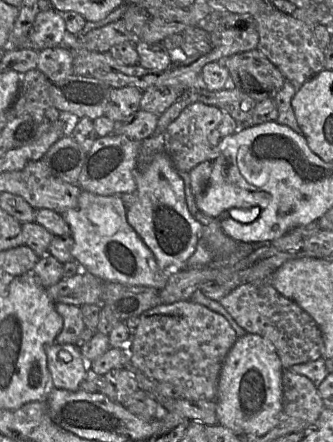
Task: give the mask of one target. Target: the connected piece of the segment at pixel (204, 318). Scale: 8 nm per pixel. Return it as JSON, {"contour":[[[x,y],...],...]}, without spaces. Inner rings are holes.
{"contour":[[[181,300],[171,304],[158,304],[140,317],[140,323],[126,346],[131,364],[149,378],[175,385],[182,398],[216,401],[218,380],[223,362],[238,339],[227,319],[211,309],[193,302]]]}

